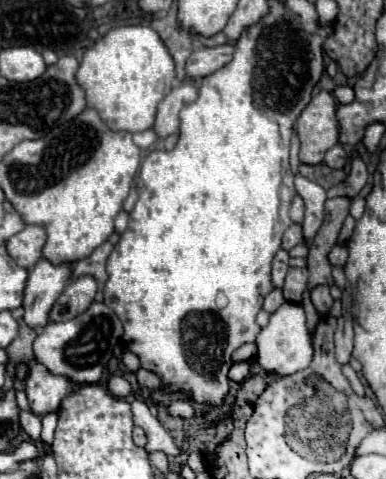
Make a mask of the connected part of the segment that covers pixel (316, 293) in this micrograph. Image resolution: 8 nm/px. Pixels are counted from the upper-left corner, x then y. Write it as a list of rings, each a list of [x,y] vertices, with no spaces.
[[[318,286],[318,288],[312,288],[310,290],[310,300],[312,300],[312,304],[316,306],[316,310],[320,312],[320,314],[326,314],[328,310],[330,310],[330,306],[332,306],[332,296],[330,296],[330,290],[328,290],[328,286]]]

